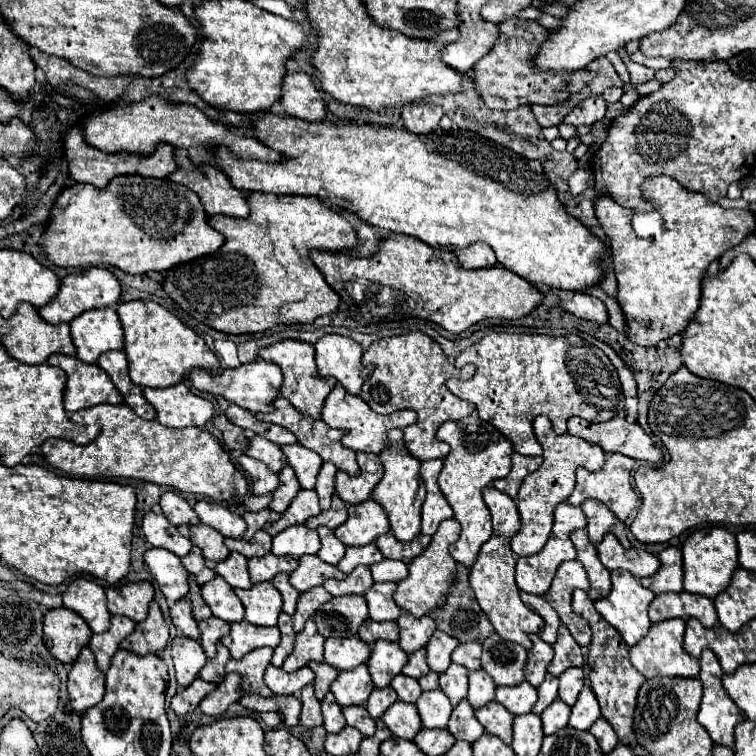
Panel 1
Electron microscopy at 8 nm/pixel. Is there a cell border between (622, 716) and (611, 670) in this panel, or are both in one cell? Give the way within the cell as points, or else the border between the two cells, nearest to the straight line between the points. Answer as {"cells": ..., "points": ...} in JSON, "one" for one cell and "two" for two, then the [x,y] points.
{"cells":"one","points":[[620,719],[611,710],[613,695]]}

